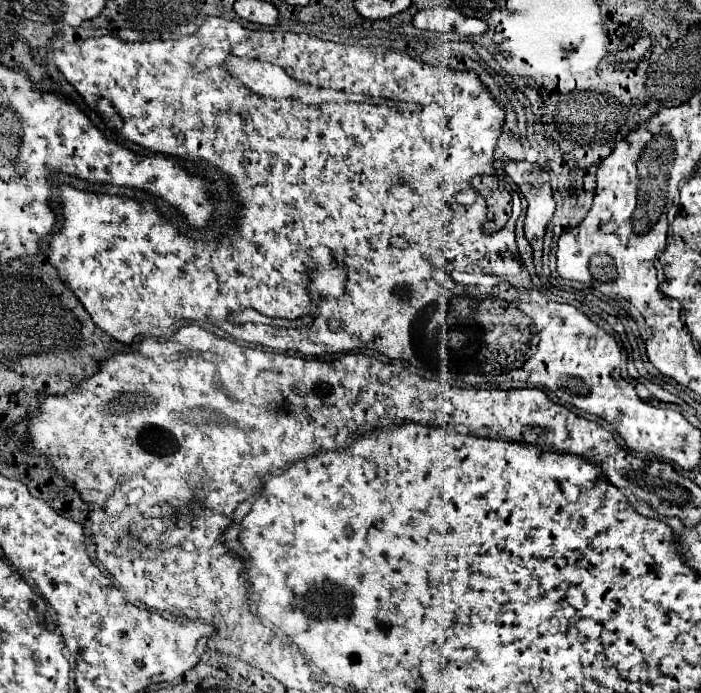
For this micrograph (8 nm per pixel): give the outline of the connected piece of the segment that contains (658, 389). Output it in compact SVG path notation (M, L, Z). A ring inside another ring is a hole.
M645 383L648 386L649 392L652 396L658 399L661 402L665 403L678 403L679 398L670 392L663 389L660 385L656 383Z

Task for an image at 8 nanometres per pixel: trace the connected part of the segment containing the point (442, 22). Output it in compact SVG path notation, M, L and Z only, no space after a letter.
M429 8L421 10L413 18L413 26L419 30L435 30L435 32L459 32L463 36L483 34L487 24L477 18L467 18L451 8Z

